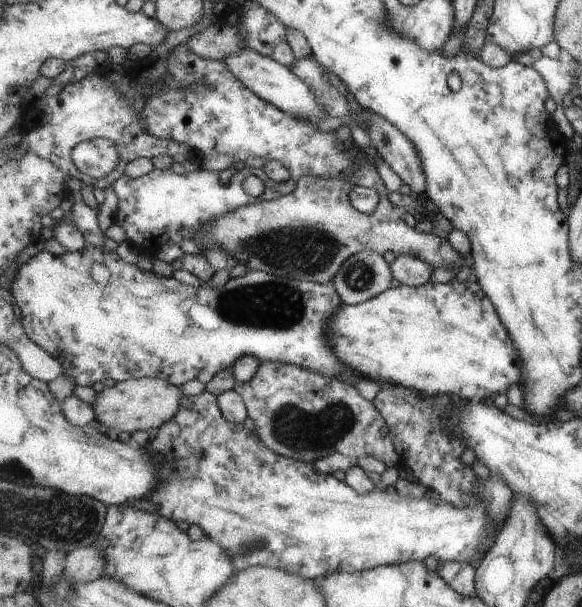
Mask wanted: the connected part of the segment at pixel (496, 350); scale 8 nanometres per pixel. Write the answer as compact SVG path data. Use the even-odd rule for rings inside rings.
M474 276L465 282L453 279L421 286L401 284L361 304L342 304L329 325L333 326L329 338L337 356L352 370L378 384L406 386L430 396L450 394L472 403L486 403L497 394L506 395L511 385L521 387L521 381L525 380L521 355L513 337L501 320L497 306Z

